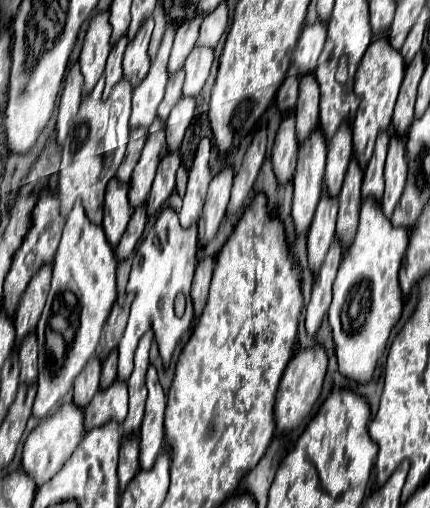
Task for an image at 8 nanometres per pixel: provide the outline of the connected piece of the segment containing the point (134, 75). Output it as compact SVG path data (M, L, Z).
M146 19L140 27L140 31L136 33L136 37L132 39L132 43L126 47L124 53L124 75L128 75L128 81L132 87L140 85L142 79L148 73L150 67L150 59L148 59L148 41L150 41L150 33L152 33L152 19Z

